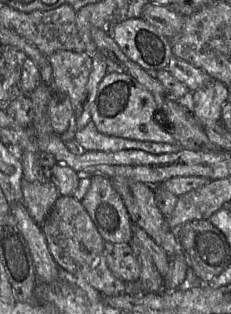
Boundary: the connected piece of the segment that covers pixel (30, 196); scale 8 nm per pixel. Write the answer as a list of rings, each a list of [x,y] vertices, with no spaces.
[[[23,179],[21,188],[22,202],[29,215],[37,224],[43,224],[60,196],[58,188],[50,180],[45,183],[34,183]]]

